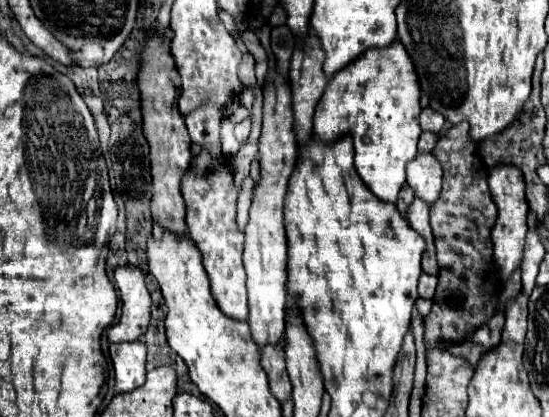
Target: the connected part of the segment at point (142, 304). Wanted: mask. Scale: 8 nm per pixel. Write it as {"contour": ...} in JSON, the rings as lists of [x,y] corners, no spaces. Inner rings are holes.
{"contour":[[[133,265],[115,267],[113,275],[115,275],[119,291],[121,291],[121,317],[119,317],[117,325],[109,327],[109,333],[107,333],[109,341],[111,343],[137,341],[137,339],[141,339],[145,335],[149,319],[151,319],[151,295],[149,295],[149,291],[145,287],[145,275],[143,275],[143,271],[139,267],[133,267]]]}

